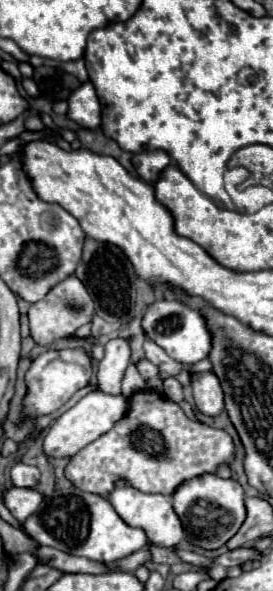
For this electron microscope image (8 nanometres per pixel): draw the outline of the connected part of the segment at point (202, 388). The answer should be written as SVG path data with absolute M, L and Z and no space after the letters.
M189 372L193 398L197 404L197 410L209 416L217 416L223 412L223 390L219 384L219 378L209 372Z

